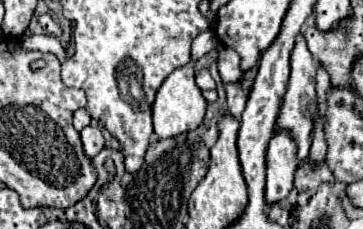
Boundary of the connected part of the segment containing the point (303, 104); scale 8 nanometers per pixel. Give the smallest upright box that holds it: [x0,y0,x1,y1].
[275,36,317,162]

